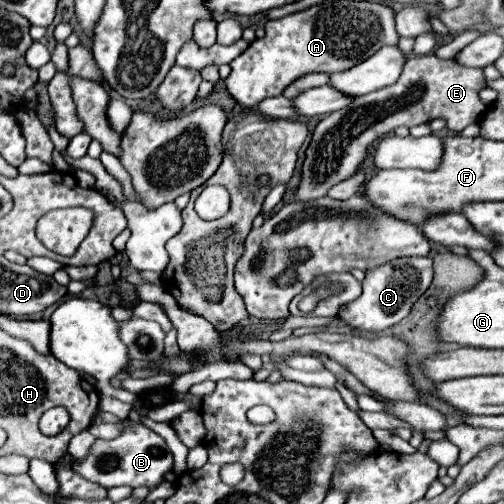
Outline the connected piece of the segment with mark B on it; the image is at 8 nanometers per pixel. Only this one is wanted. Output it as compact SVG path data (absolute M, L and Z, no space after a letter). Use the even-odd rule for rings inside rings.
M102 412L102 420L108 422L108 424L122 426L120 436L114 438L114 440L96 440L92 444L92 448L88 450L88 456L84 460L78 460L78 462L74 462L72 456L66 452L66 456L60 458L56 462L56 466L72 466L86 480L96 482L100 486L106 484L104 488L146 486L146 488L154 490L166 480L166 474L174 472L174 454L172 454L172 450L168 448L168 444L162 436L158 436L156 432L146 428L142 422L134 422L130 418L120 420L116 416L110 416L110 414Z

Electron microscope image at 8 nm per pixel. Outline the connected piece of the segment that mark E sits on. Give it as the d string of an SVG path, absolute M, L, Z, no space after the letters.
M434 54L410 56L396 84L358 96L352 104L348 104L348 108L328 114L316 126L302 166L298 200L322 198L334 184L352 176L366 158L370 146L374 146L382 136L394 132L398 126L410 128L434 118L444 118L446 128L460 134L468 124L478 122L486 110L478 98L482 88L484 76L480 68L464 68L454 60L440 60Z

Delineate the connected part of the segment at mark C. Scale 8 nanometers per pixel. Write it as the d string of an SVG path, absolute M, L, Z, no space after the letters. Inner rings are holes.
M430 256L396 258L388 264L382 264L380 268L372 268L372 272L366 272L362 296L356 298L354 302L348 302L344 308L340 308L338 318L354 330L382 332L398 324L402 318L410 314L412 304L428 290L430 282L432 282L432 258Z

